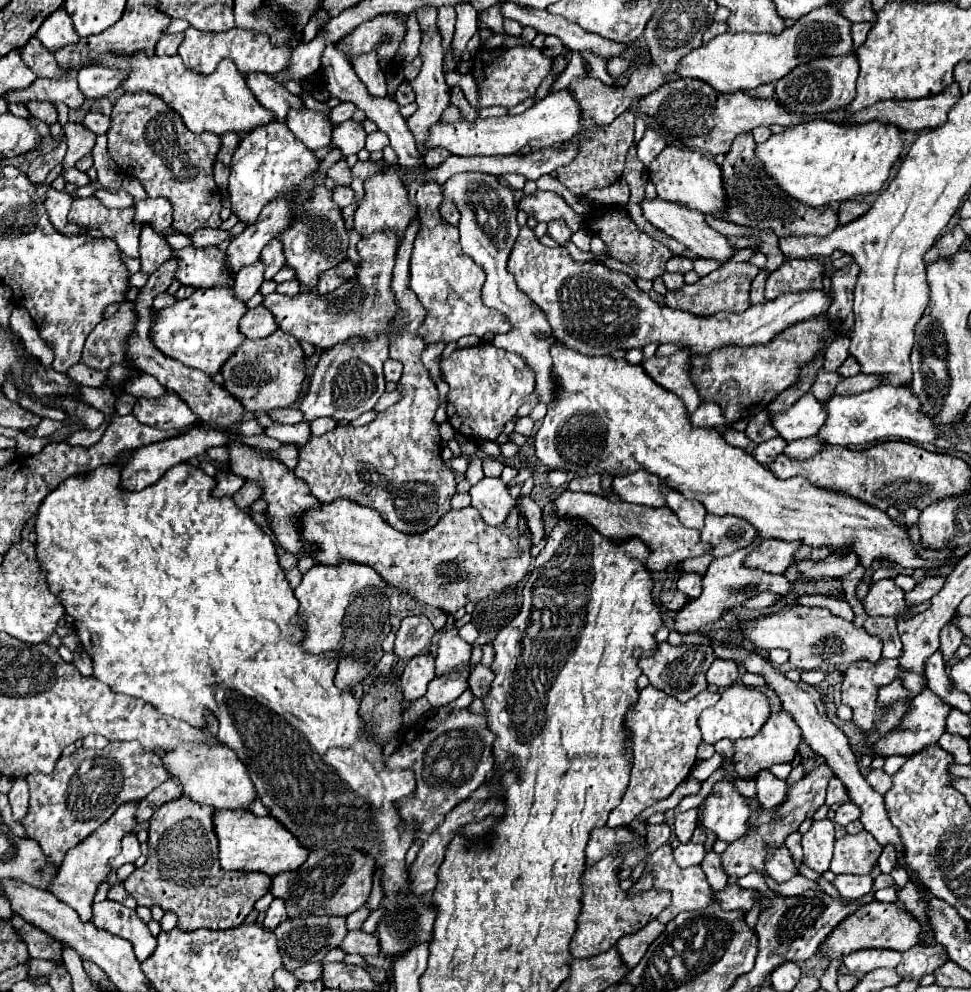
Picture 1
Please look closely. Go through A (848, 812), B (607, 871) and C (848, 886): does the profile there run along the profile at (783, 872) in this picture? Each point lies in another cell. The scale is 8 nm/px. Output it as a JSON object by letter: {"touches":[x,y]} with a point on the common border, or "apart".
{"A":"apart","B":"apart","C":"apart"}

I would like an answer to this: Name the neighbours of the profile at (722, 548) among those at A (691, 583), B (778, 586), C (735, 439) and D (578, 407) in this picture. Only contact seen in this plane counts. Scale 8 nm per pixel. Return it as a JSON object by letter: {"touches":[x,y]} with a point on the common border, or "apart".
{"A":"apart","B":{"touches":[736,550]},"C":"apart","D":{"touches":[738,517]}}

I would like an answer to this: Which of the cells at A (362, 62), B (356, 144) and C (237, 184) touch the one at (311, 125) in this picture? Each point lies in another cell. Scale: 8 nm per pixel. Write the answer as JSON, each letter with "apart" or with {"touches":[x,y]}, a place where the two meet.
{"A":"apart","B":{"touches":[332,133]},"C":{"touches":[297,137]}}

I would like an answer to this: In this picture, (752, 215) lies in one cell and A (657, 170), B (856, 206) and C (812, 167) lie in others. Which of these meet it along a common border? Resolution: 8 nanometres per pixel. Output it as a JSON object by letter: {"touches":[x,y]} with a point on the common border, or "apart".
{"A":{"touches":[724,192]},"B":{"touches":[837,216]},"C":{"touches":[783,189]}}

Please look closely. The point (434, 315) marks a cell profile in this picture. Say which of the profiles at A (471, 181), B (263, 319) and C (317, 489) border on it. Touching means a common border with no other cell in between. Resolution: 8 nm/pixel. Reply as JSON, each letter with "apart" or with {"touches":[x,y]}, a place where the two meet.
{"A":{"touches":[482,285]},"B":"apart","C":{"touches":[409,265]}}

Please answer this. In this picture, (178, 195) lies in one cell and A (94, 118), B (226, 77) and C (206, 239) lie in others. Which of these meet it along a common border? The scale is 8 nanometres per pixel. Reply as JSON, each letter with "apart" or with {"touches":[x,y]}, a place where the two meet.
{"A":{"touches":[109,124]},"B":{"touches":[175,110]},"C":{"touches":[205,227]}}

